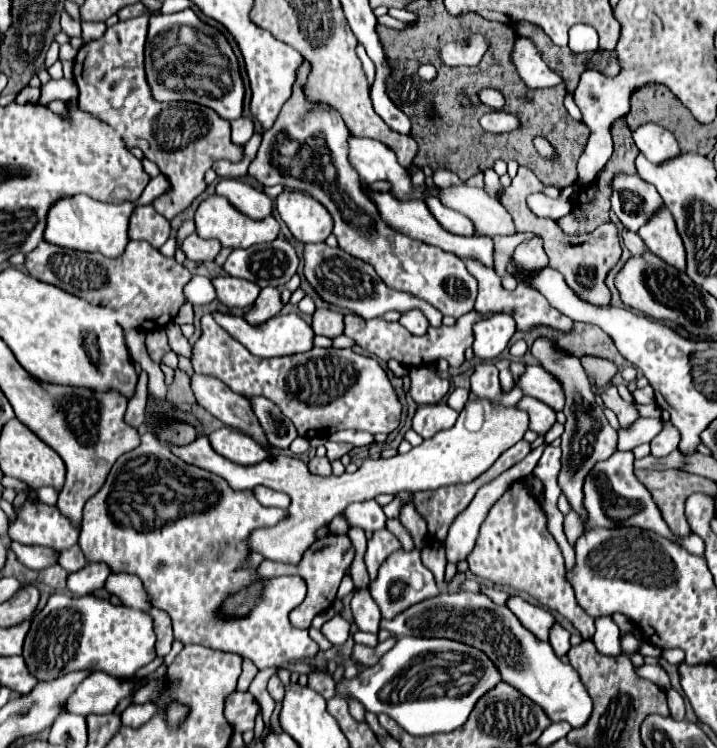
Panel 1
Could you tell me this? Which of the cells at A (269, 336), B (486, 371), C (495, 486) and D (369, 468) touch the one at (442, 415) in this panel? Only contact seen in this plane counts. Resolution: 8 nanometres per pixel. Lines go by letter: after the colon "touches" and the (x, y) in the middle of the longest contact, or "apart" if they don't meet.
A: apart
B: apart
C: apart
D: touches (444, 429)

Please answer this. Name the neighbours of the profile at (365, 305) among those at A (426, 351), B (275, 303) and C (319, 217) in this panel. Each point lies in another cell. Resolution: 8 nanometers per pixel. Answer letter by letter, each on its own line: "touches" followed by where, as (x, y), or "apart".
A: touches (362, 316)
B: apart
C: touches (314, 242)

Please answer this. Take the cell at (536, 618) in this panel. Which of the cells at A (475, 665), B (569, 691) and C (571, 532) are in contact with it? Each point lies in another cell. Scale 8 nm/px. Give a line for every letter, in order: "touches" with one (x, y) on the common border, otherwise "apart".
A: apart
B: touches (525, 626)
C: apart

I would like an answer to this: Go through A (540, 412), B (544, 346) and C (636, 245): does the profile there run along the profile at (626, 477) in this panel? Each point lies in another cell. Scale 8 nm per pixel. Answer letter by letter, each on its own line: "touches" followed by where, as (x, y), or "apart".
A: apart
B: touches (584, 482)
C: apart

